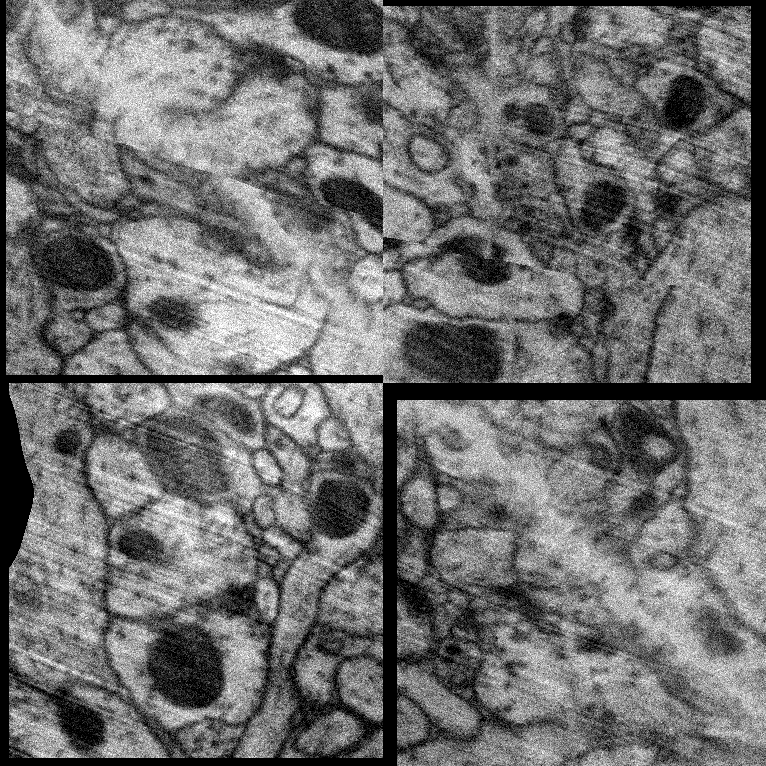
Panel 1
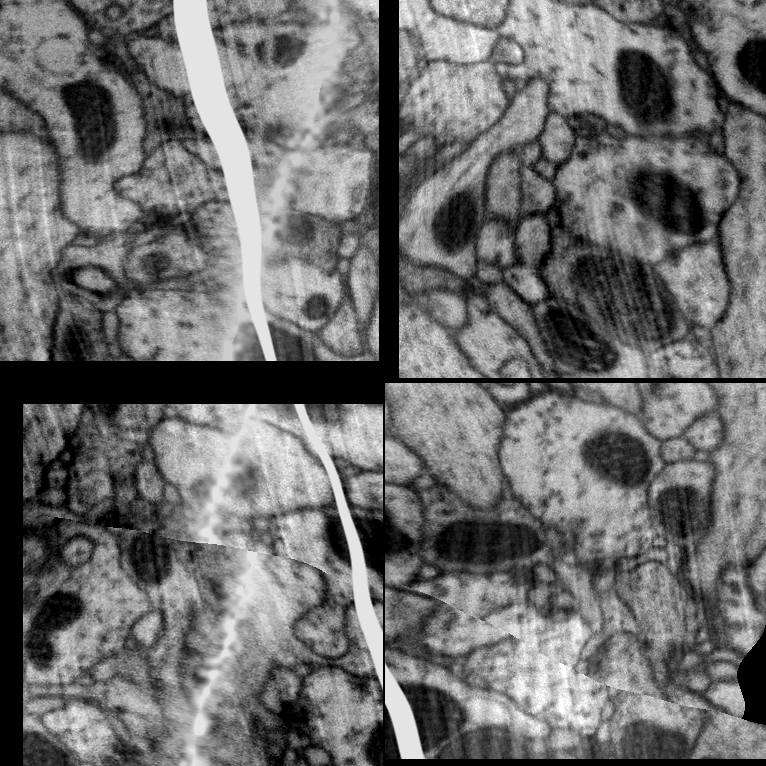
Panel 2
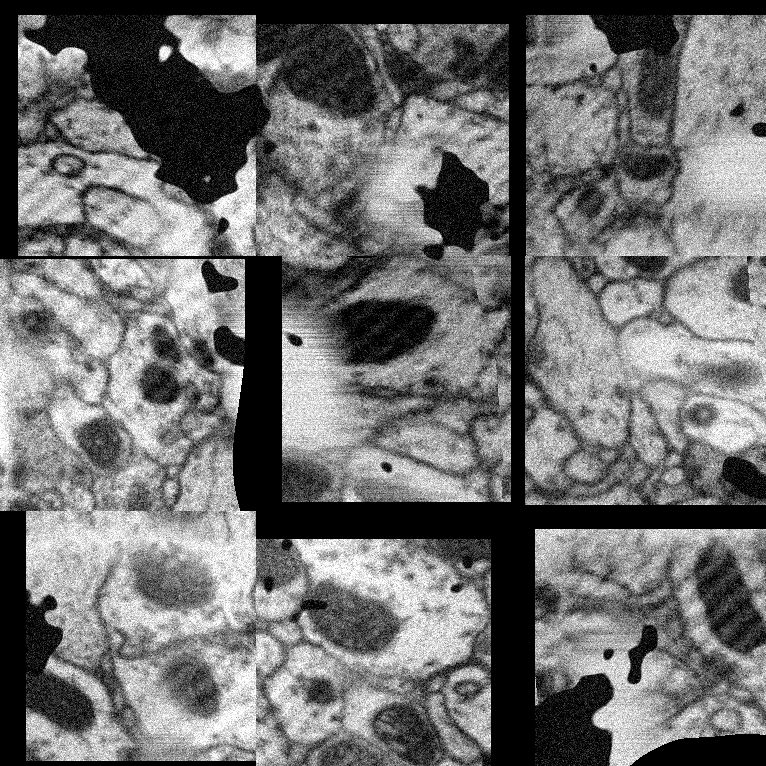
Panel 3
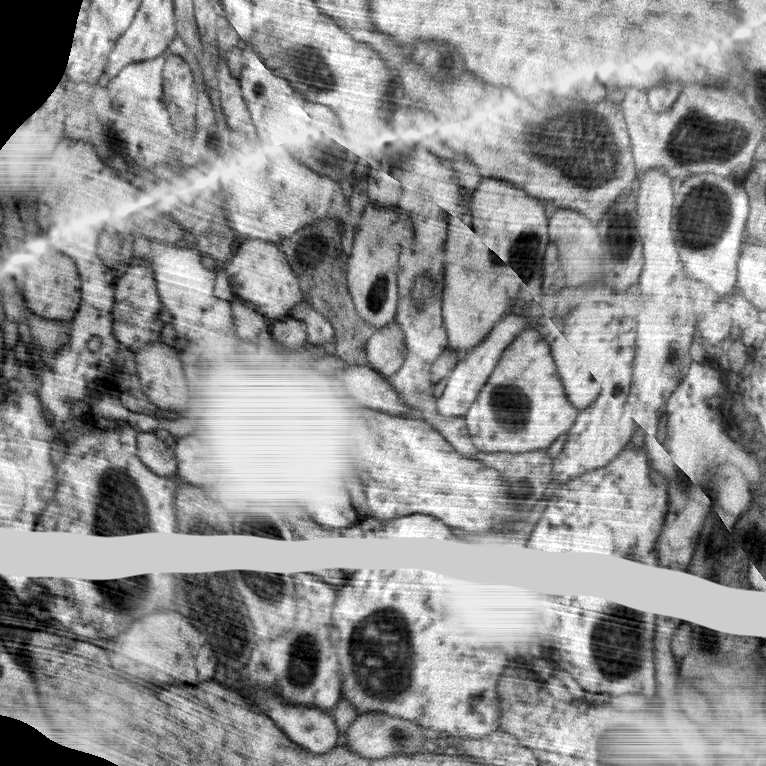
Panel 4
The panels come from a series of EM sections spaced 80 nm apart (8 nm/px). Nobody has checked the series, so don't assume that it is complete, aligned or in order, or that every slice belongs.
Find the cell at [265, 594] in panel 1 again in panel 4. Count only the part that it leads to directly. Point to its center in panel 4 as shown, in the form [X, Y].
[160, 458]

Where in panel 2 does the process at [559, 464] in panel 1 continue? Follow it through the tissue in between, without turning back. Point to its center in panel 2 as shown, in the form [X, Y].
[171, 256]

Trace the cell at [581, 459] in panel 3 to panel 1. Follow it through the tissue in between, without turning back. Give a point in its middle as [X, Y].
[331, 436]

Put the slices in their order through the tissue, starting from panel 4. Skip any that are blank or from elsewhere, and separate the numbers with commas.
4, 3, 2, 1

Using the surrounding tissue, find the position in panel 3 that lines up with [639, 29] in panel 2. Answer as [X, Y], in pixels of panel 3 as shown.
[202, 740]

